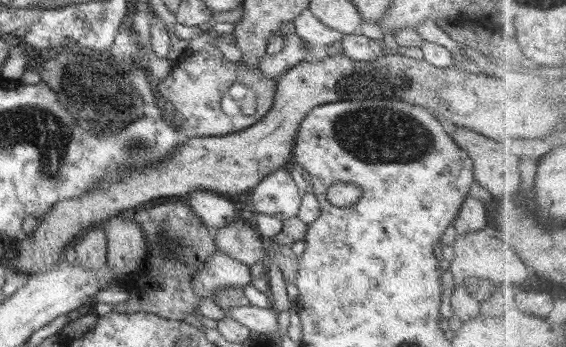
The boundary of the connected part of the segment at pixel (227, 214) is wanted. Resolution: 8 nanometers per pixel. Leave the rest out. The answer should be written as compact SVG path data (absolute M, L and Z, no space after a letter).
M194 190L184 195L182 200L211 231L229 225L240 214L238 210L234 210L230 198L212 191Z

